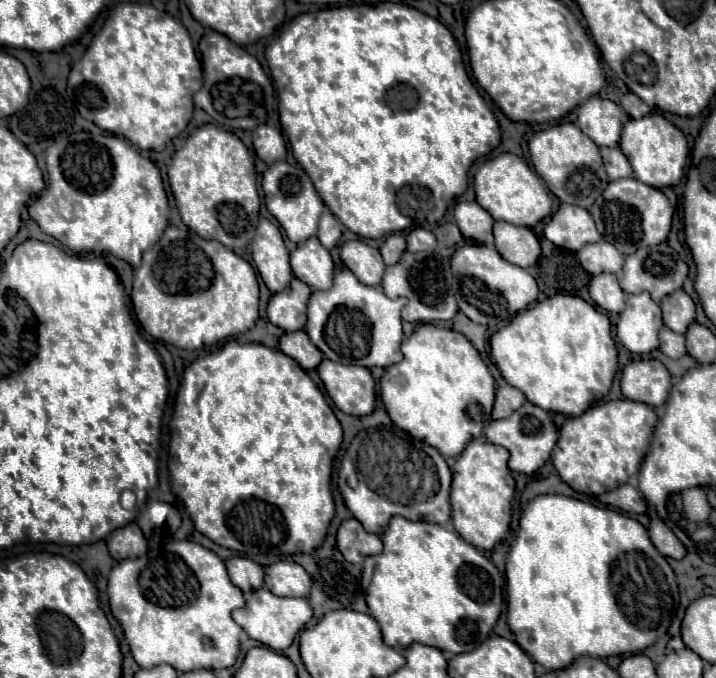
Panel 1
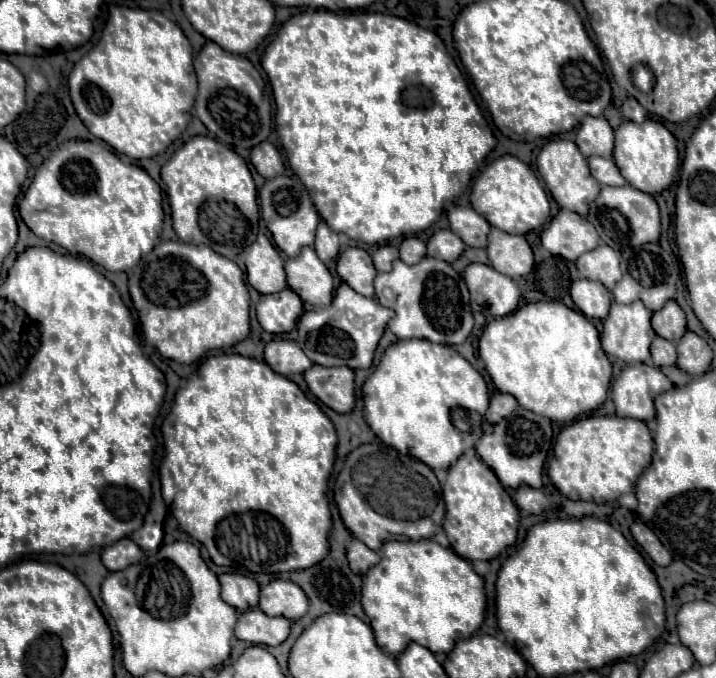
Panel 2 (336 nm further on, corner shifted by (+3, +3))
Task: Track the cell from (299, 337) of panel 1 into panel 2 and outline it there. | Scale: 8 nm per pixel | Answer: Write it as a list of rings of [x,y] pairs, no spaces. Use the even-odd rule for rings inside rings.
[[[273,340],[265,346],[265,362],[275,368],[281,376],[303,374],[313,362],[305,356],[305,352],[291,340]]]

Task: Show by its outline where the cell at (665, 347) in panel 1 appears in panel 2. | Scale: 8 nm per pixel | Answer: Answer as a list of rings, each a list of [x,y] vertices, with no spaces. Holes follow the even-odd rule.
[[[655,336],[653,342],[651,342],[651,358],[653,358],[653,364],[657,368],[673,366],[675,360],[677,360],[677,348],[675,348],[675,344],[671,340]]]

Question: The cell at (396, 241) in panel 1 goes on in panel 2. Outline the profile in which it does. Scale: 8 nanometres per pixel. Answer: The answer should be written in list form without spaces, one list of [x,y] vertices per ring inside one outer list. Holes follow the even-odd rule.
[[[381,246],[373,252],[373,262],[377,272],[389,272],[395,258],[399,258],[399,252],[395,246]]]

